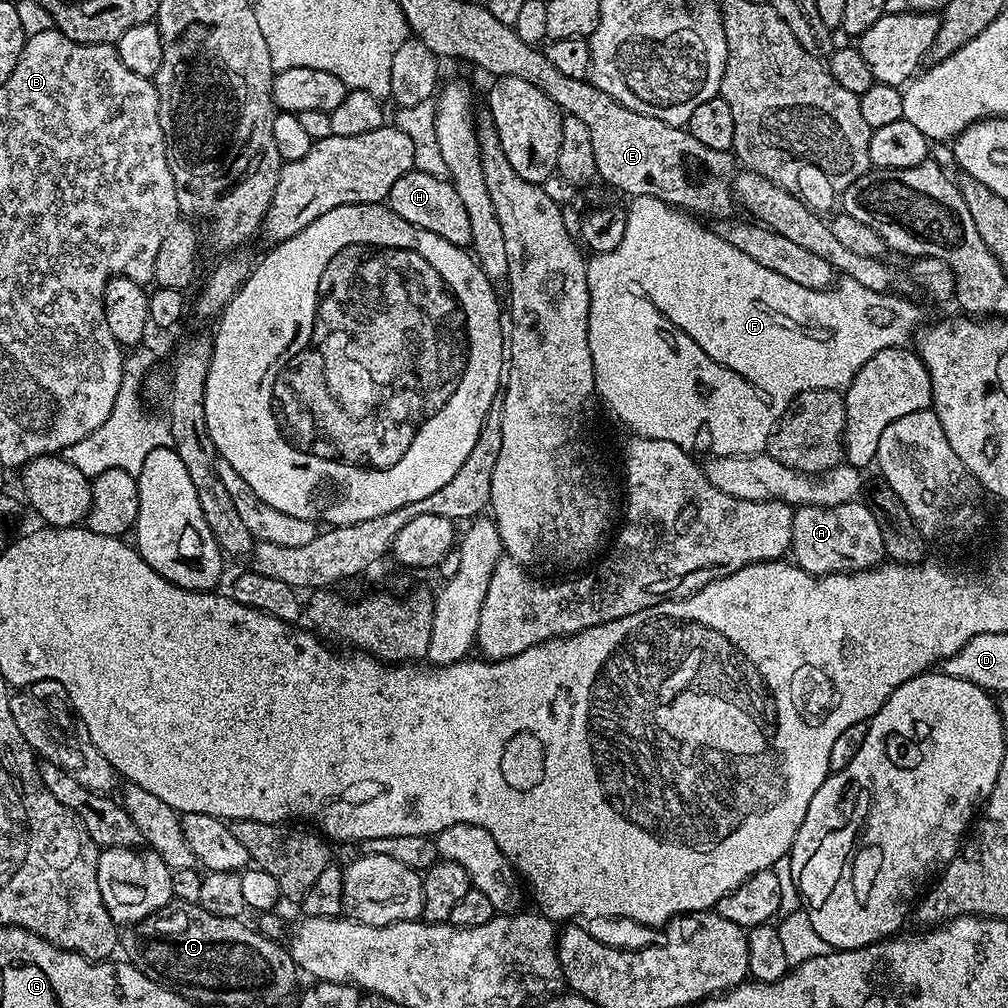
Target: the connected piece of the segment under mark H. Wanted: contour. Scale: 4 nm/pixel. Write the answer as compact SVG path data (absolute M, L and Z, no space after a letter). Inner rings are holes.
M413 170L402 174L394 186L390 186L390 194L386 201L398 218L418 226L422 230L430 230L430 234L438 234L438 238L446 238L446 242L454 242L454 246L468 248L470 238L470 217L466 214L466 206L462 206L462 198L458 198L458 190L451 179Z

